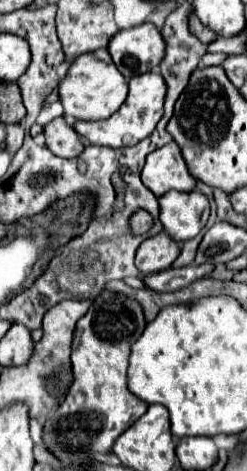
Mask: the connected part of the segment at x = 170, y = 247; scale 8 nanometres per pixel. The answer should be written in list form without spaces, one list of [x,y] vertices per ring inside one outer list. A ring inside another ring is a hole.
[[[166,233],[148,237],[136,251],[136,267],[140,273],[150,275],[168,269],[180,255],[180,245]]]

